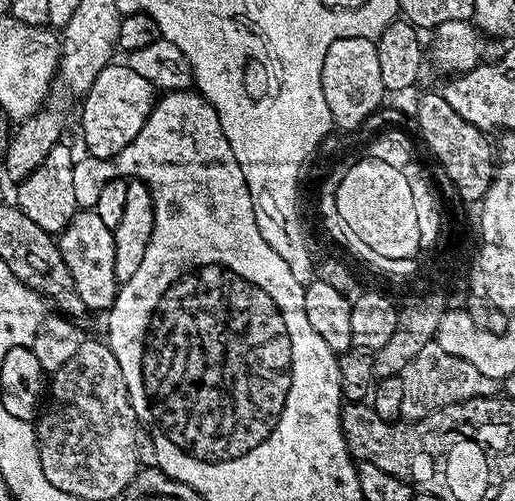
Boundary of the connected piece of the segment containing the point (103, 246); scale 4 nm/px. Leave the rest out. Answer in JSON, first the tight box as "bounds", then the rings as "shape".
{"bounds":[58,208,118,312],"shape":[[[80,208],[77,209],[76,215],[68,227],[61,230],[58,235],[62,259],[66,262],[70,274],[73,276],[75,290],[87,309],[92,312],[94,310],[107,312],[116,302],[118,283],[114,268],[116,249],[114,248],[112,231],[110,228],[106,228],[106,224],[102,224],[95,209],[84,210],[84,208]]]}

